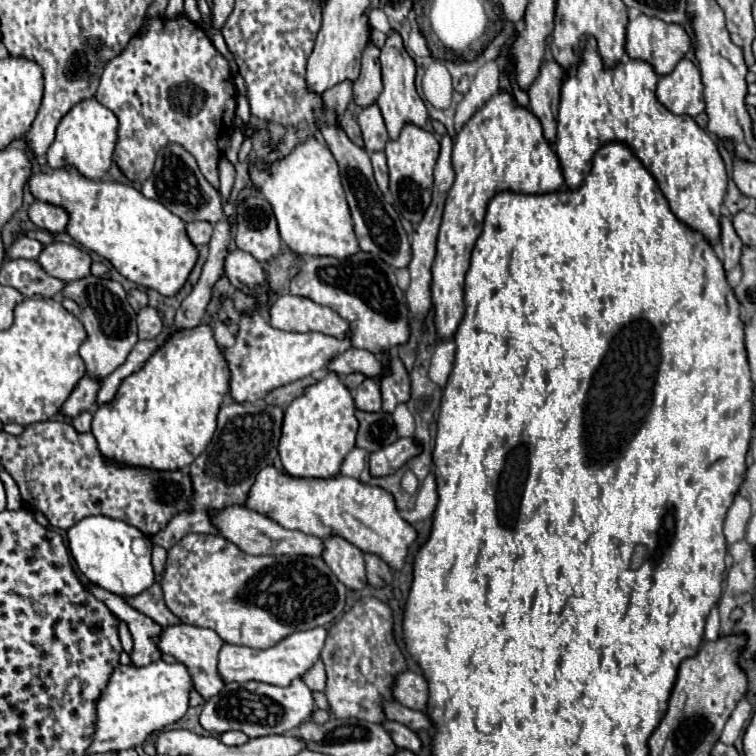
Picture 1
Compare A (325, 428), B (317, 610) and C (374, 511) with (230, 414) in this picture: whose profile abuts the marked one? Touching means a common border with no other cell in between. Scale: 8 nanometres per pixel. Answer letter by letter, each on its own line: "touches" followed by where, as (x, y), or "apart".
A: touches (280, 435)
B: touches (191, 532)
C: touches (254, 479)

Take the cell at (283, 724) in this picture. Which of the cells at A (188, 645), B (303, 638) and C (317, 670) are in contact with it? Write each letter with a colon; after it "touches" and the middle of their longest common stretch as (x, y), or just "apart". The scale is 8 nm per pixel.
A: touches (215, 694)
B: touches (263, 681)
C: touches (305, 684)

